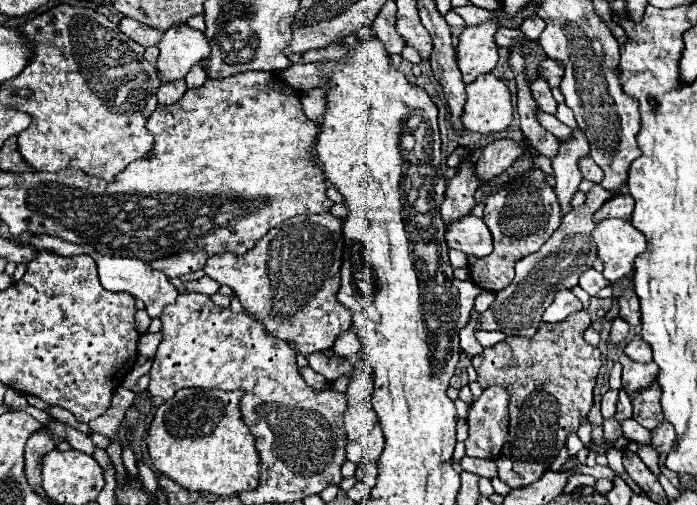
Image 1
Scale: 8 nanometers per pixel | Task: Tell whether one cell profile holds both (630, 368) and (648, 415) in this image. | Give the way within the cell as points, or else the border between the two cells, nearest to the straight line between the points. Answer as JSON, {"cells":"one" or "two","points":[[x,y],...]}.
{"cells":"two","points":[[631,397],[636,392],[639,392],[641,389],[644,389],[645,387],[648,387],[653,381],[656,380]]}

